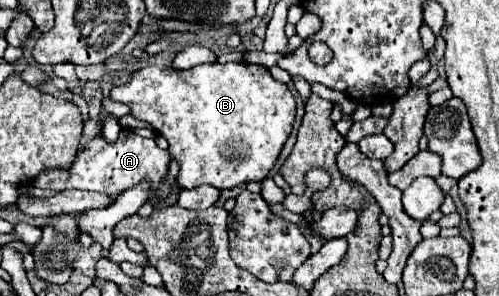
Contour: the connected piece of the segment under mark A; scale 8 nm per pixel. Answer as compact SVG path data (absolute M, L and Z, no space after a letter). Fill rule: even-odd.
M122 129L120 137L116 143L106 143L102 137L92 139L86 149L76 155L74 165L64 171L64 169L50 169L42 175L38 175L38 179L34 179L34 185L40 189L54 189L54 191L66 191L66 189L88 189L88 191L100 191L100 193L108 193L110 197L118 197L122 191L138 185L140 181L150 181L152 191L150 191L150 199L156 195L158 183L162 181L162 177L166 175L170 163L170 153L160 149L154 139L146 139L136 135L134 131Z

